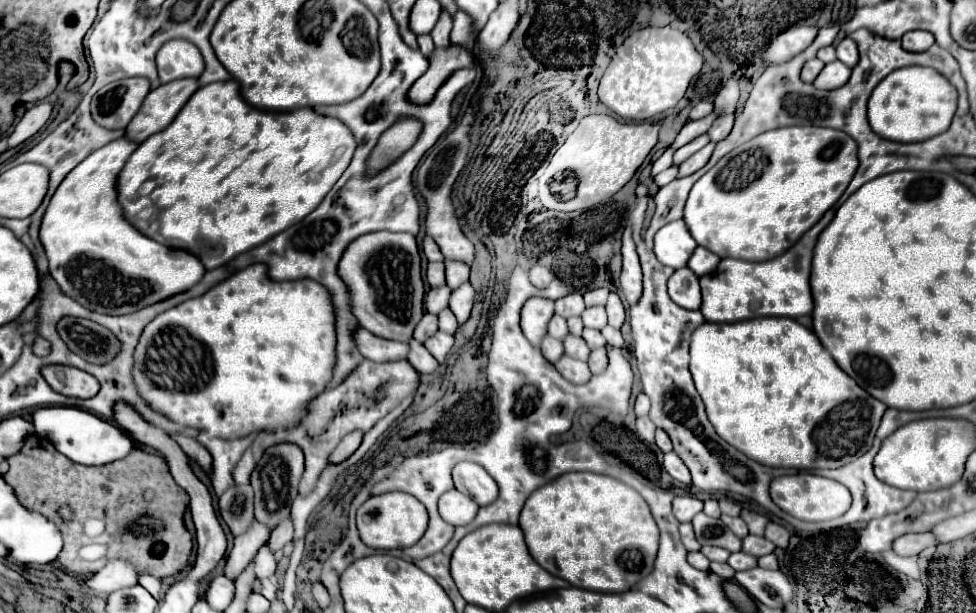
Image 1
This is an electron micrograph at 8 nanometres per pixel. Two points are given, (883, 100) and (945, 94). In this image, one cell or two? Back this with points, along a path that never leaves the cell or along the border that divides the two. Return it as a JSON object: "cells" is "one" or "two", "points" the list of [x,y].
{"cells":"one","points":[[891,78]]}

